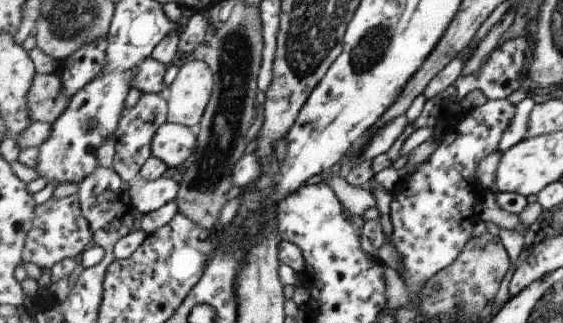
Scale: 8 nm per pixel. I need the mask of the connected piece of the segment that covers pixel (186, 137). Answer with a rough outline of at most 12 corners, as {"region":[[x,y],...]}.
{"region":[[166,122],[152,140],[152,153],[168,167],[197,150],[198,134]]}

